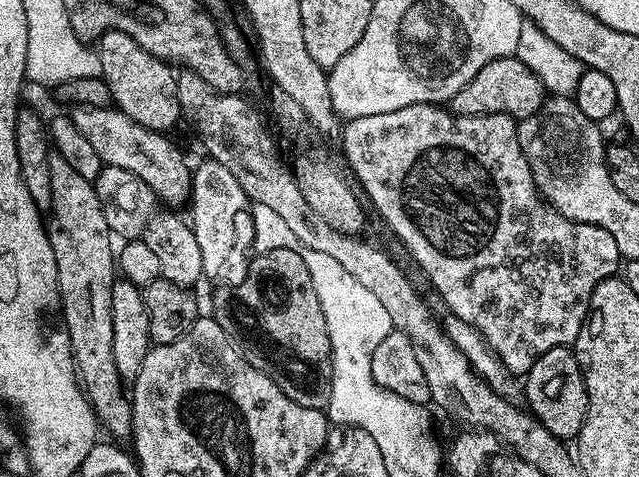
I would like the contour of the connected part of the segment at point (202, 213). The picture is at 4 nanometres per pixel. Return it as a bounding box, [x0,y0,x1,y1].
[188,157,254,286]

